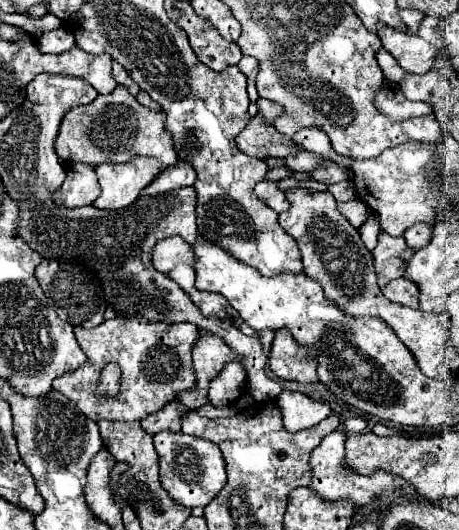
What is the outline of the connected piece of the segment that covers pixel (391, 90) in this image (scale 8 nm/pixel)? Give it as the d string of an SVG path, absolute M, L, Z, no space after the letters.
M385 80L385 88L381 92L377 92L375 96L375 104L381 112L385 112L387 116L395 118L395 120L407 120L407 118L415 118L415 116L425 116L431 114L433 108L425 102L411 102L403 96L399 84L391 84Z

